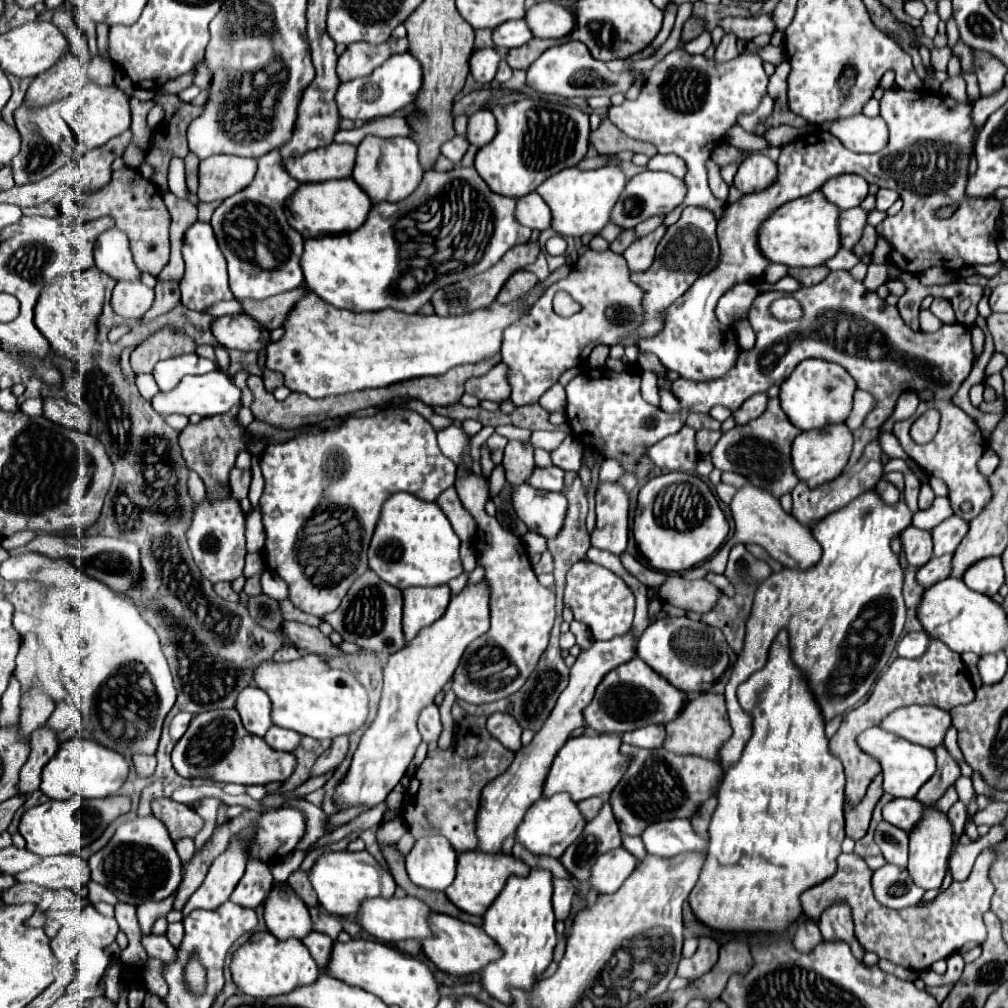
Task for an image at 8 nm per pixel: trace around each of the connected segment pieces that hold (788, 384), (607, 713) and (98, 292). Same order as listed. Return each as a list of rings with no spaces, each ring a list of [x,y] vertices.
[[[809,358],[803,360],[793,374],[781,384],[781,404],[783,412],[799,430],[821,430],[829,424],[843,424],[853,408],[853,394],[857,390],[857,384],[853,376],[839,364]]]
[[[635,656],[623,666],[611,670],[607,678],[603,678],[599,690],[595,692],[595,698],[591,700],[591,706],[583,710],[583,716],[585,724],[597,732],[623,734],[641,728],[645,724],[667,724],[681,714],[687,702],[689,702],[687,692],[677,690],[671,682],[667,682],[661,674],[651,670],[641,658]]]
[[[51,252],[51,254],[59,254],[57,262],[51,262],[47,266],[51,266],[51,280],[47,280],[47,284],[43,286],[41,290],[41,296],[35,304],[35,326],[41,330],[41,334],[49,340],[51,348],[61,354],[61,356],[67,356],[73,360],[73,352],[77,352],[77,344],[87,344],[91,342],[95,336],[97,336],[97,320],[101,316],[101,310],[103,310],[103,302],[105,302],[105,294],[103,296],[103,285],[99,276],[101,272],[97,266],[95,266],[94,254],[93,254],[93,268],[85,270],[85,272],[69,272],[69,252]]]

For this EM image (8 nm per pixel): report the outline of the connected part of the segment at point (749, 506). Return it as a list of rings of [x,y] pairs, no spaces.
[[[753,484],[741,486],[731,500],[731,514],[735,520],[734,536],[724,544],[716,556],[708,560],[709,562],[682,572],[681,576],[696,580],[704,578],[707,573],[713,572],[713,570],[714,573],[723,574],[730,550],[737,543],[749,544],[749,542],[753,542],[753,544],[759,544],[769,552],[771,558],[775,558],[783,566],[811,566],[811,562],[819,560],[819,544],[815,542],[815,538],[811,538],[811,530],[807,526],[801,526],[799,522],[795,522],[795,518],[781,508],[779,500],[769,490],[763,490]]]

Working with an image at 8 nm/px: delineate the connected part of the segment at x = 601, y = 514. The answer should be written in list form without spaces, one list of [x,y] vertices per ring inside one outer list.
[[[599,482],[595,502],[597,526],[591,544],[619,556],[629,540],[629,492],[621,482]]]

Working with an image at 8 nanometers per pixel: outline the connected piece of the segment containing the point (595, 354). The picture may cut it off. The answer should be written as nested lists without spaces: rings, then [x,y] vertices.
[[[597,346],[589,356],[589,364],[591,364],[591,368],[599,368],[599,366],[605,366],[607,358],[609,358],[609,348],[607,346]]]

